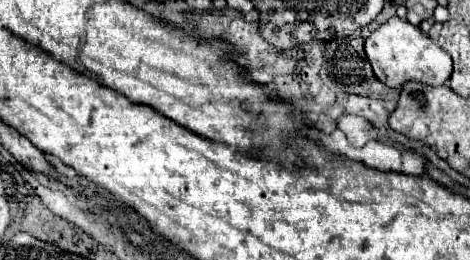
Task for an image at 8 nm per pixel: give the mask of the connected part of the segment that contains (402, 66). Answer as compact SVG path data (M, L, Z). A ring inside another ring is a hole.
M392 17L382 23L364 43L364 51L374 69L374 75L386 87L400 87L408 81L418 81L426 85L444 85L452 75L452 59L450 55L432 43L432 39L422 33L418 27L408 23L406 19Z

